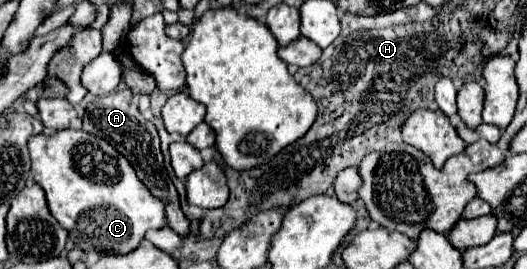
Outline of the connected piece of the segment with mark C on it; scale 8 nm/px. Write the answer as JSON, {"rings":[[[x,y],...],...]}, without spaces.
{"rings":[[[62,129],[54,135],[32,135],[28,141],[28,151],[32,157],[32,177],[44,189],[50,213],[58,219],[58,223],[70,233],[70,239],[82,251],[98,251],[98,253],[130,253],[144,239],[148,229],[160,229],[166,225],[164,221],[164,203],[156,199],[136,177],[132,165],[104,139],[90,135],[86,131]]]}

